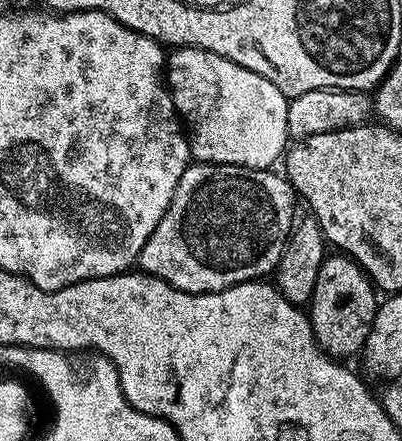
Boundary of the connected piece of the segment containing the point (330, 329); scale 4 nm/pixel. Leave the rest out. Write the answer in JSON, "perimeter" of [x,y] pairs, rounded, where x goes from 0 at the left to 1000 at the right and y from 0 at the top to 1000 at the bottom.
{"perimeter":[[[823,576],[806,585],[799,619],[789,619],[789,646],[769,689],[769,721],[796,791],[846,819],[863,819],[871,805],[891,807],[900,798],[918,764],[938,694],[938,653],[873,580]]]}

